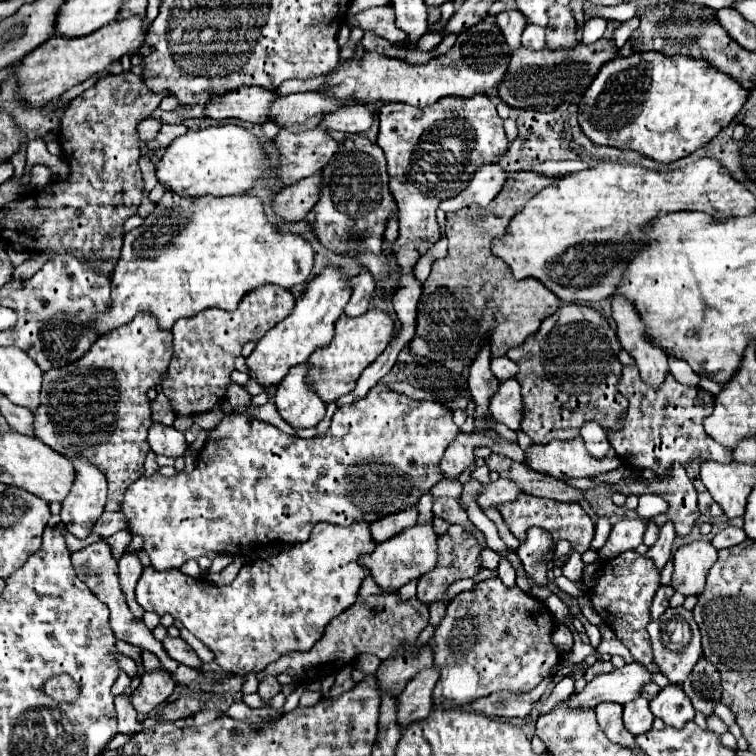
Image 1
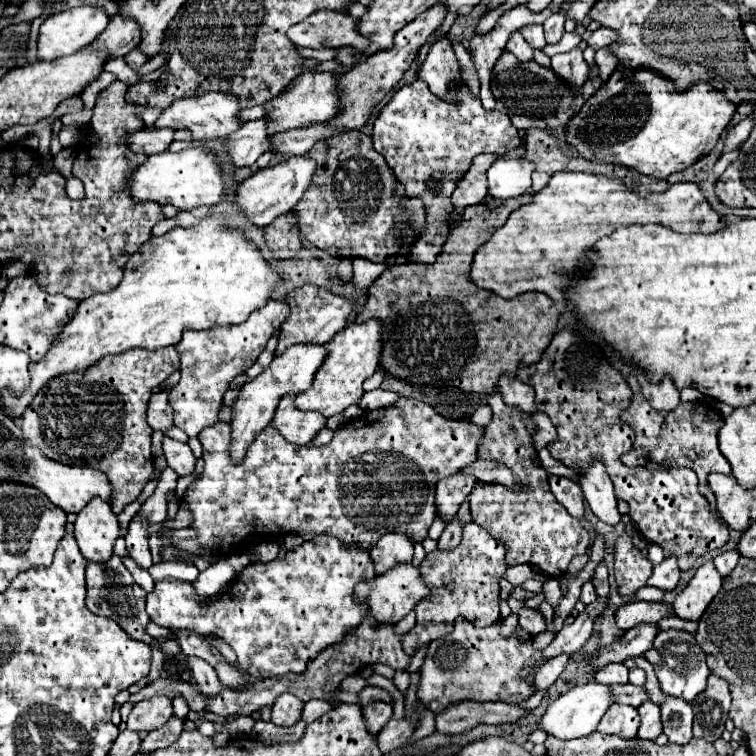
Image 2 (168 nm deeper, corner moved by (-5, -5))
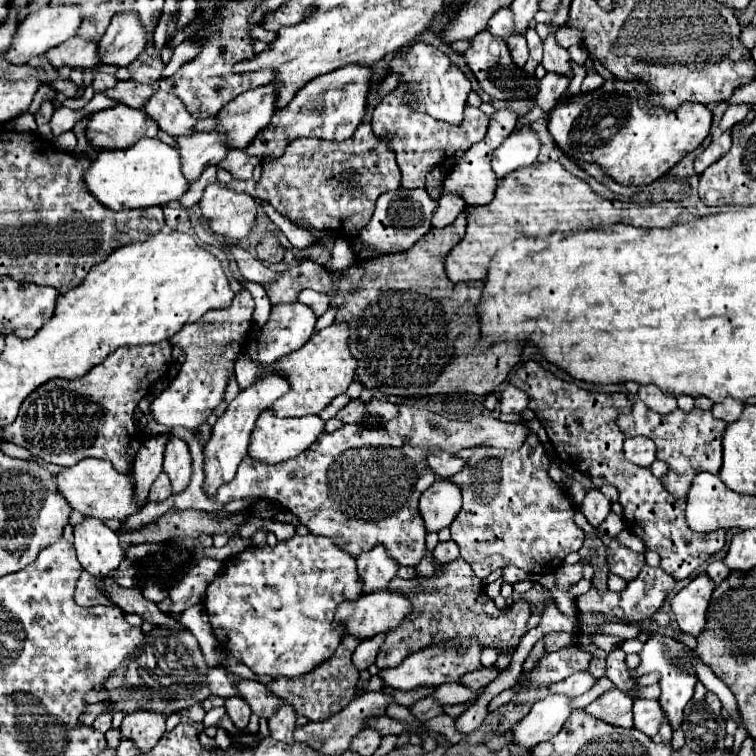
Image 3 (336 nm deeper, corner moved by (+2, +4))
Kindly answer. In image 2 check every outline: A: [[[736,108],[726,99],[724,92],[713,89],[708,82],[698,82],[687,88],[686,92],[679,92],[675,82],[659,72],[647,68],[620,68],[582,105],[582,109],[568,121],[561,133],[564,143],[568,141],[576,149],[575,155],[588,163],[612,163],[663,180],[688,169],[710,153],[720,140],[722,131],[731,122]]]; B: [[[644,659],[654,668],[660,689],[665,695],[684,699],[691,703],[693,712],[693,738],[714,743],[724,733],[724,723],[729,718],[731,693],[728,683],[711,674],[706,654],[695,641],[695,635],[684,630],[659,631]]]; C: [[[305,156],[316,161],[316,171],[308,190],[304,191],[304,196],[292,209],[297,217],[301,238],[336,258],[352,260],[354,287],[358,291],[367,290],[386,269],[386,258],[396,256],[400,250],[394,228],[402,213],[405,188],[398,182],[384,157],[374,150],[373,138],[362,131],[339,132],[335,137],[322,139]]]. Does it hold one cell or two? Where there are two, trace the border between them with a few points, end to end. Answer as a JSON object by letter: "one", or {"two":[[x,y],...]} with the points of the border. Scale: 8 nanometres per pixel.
{"A":"one","B":{"two":[[711,674],[706,679],[704,689],[691,703]]},"C":{"two":[[352,260],[360,257],[366,258],[369,261],[384,263]]}}

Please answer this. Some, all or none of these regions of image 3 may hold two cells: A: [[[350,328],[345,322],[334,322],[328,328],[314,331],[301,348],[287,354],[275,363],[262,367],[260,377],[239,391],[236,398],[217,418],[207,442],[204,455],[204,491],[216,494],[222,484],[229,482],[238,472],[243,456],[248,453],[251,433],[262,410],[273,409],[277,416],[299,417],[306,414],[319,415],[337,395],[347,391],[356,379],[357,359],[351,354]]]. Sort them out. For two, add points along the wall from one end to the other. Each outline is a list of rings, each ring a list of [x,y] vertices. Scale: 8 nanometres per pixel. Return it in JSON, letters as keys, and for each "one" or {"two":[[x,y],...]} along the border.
{"A":{"two":[[261,374],[266,370],[280,370],[287,378],[290,386],[286,393],[269,406]]}}

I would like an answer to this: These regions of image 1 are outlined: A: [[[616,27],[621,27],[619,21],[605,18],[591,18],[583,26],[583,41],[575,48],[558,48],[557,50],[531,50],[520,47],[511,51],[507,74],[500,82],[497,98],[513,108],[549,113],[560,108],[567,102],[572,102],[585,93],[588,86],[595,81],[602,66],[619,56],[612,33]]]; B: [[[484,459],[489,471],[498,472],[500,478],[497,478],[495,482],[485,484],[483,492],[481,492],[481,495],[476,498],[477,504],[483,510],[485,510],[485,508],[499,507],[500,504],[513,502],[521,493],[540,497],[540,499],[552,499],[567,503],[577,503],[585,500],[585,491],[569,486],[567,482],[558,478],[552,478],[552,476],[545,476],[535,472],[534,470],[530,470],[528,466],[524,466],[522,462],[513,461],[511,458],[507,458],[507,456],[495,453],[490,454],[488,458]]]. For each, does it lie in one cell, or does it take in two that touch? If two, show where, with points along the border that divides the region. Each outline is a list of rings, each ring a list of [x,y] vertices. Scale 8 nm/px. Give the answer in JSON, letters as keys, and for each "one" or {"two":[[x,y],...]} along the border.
{"A":{"two":[[611,37],[603,36],[590,43],[582,43]]},"B":{"two":[[500,477],[509,477],[523,492]]}}

